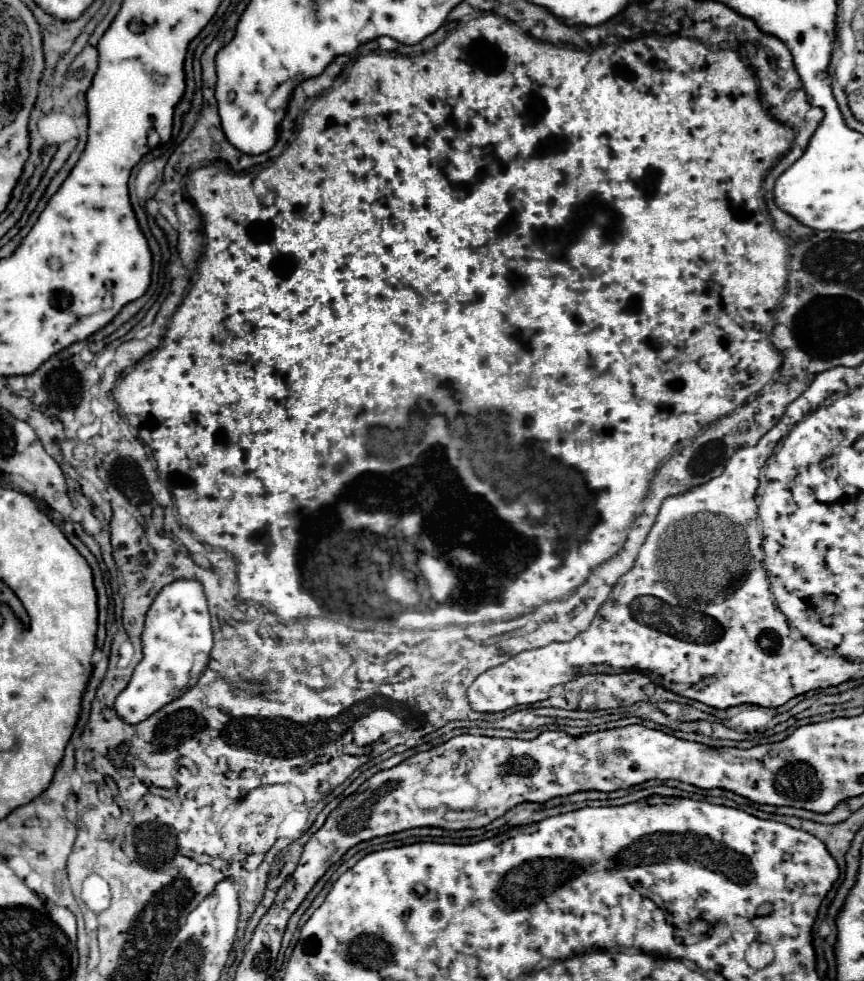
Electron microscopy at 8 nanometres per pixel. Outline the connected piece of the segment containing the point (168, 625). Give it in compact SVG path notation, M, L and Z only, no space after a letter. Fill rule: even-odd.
M190 579L174 581L168 587L164 587L164 591L160 591L160 595L154 599L154 603L148 611L142 645L144 645L144 659L136 665L128 687L118 695L116 705L114 705L120 719L130 725L142 723L144 719L148 719L150 715L160 711L164 705L180 699L184 695L184 689L192 687L198 681L198 677L202 675L202 671L208 667L210 651L212 651L212 625L210 625L206 597L204 597L202 585L198 581L190 581Z

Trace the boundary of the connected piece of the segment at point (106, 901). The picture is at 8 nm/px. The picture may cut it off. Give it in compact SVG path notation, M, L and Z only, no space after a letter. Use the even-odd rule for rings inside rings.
M90 875L82 885L82 901L88 909L100 913L110 907L110 887L100 875Z

